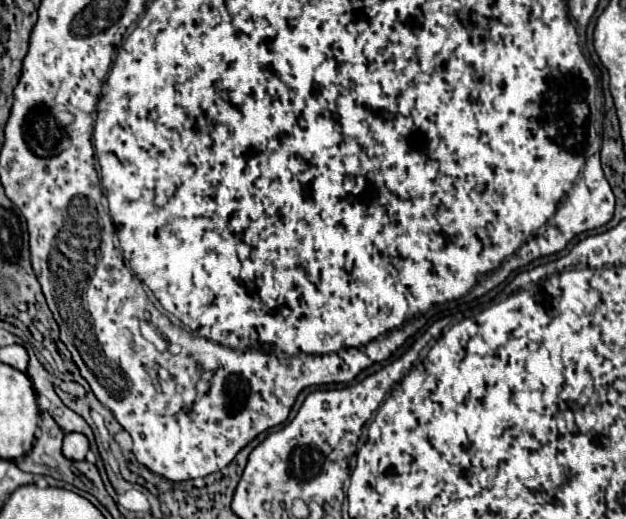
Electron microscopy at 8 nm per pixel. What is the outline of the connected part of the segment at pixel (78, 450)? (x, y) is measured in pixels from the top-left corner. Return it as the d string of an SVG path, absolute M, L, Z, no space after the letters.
M79 432L65 434L63 454L65 454L69 460L85 460L87 450L89 450L89 440L87 440L87 436L83 436L83 434L79 434Z

